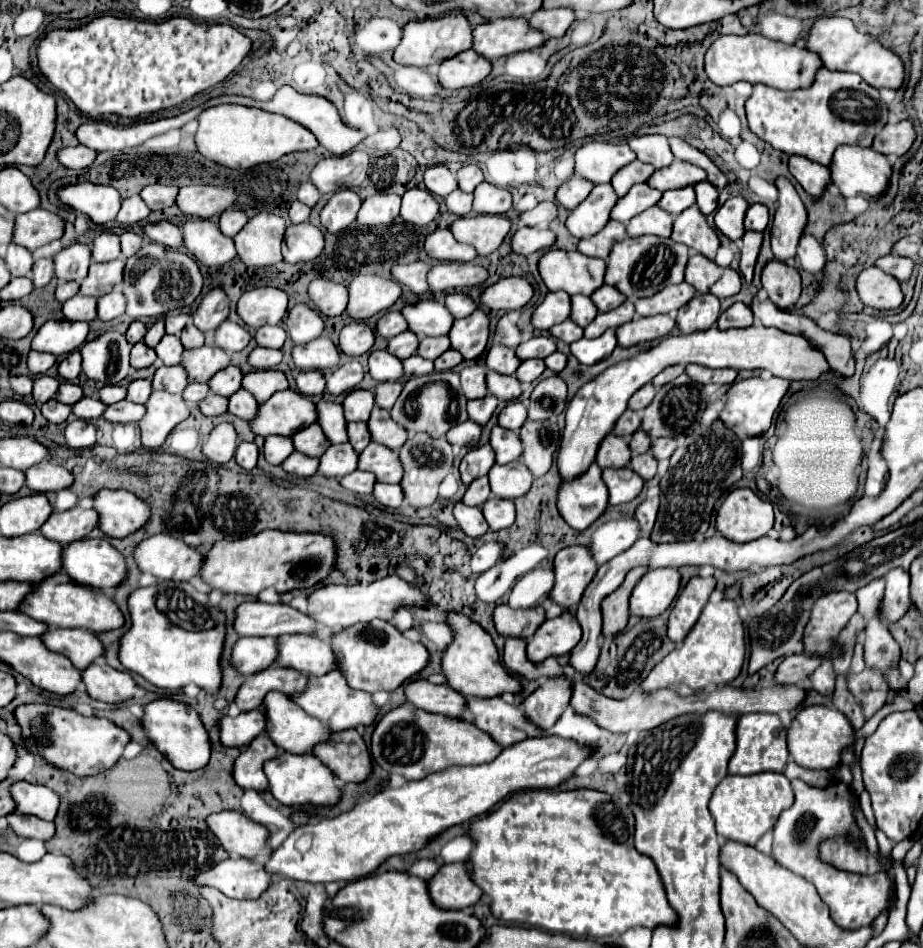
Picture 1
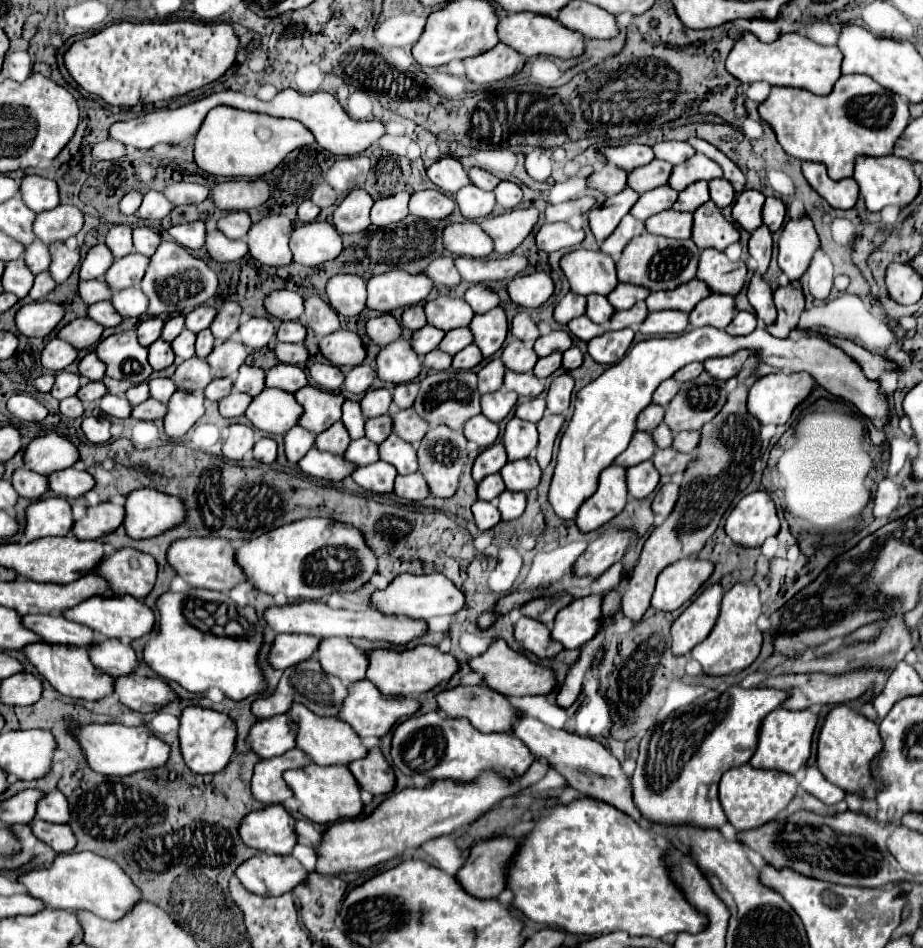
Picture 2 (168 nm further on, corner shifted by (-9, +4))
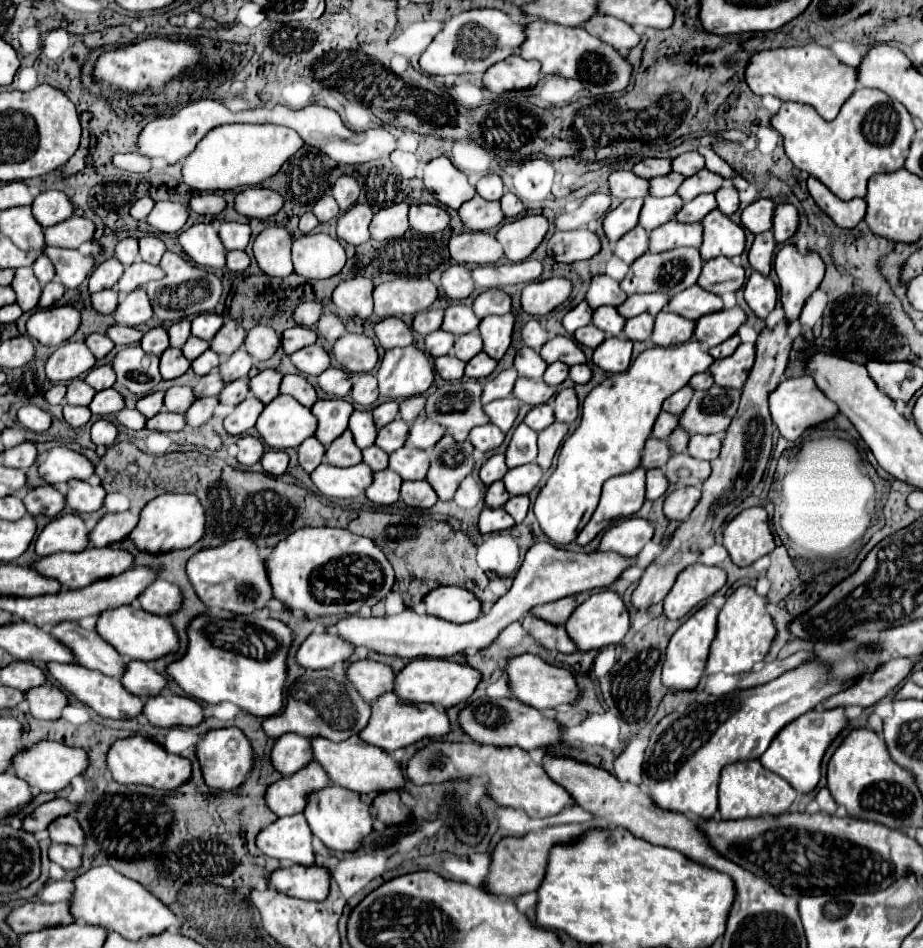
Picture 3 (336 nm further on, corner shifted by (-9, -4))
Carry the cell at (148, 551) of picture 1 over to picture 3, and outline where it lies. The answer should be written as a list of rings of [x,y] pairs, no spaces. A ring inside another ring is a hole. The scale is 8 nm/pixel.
[[[234,539],[220,547],[210,547],[194,553],[186,563],[186,575],[206,607],[220,607],[232,613],[246,615],[258,607],[264,607],[266,601],[272,597],[264,557],[260,555],[258,547],[248,539]]]

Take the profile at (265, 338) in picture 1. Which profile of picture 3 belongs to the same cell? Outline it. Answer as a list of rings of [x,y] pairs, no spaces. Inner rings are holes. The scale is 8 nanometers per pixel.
[[[296,325],[296,327],[284,331],[284,335],[282,335],[282,349],[284,349],[286,355],[290,355],[290,353],[294,353],[294,351],[298,351],[302,347],[308,347],[308,345],[316,343],[316,339],[318,337],[316,337],[316,333],[312,329]]]

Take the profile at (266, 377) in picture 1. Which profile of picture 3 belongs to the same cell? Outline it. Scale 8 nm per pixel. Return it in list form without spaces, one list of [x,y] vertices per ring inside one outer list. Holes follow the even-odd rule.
[[[284,375],[282,383],[280,383],[280,393],[294,397],[304,407],[312,407],[318,399],[314,387],[306,381],[304,375]]]

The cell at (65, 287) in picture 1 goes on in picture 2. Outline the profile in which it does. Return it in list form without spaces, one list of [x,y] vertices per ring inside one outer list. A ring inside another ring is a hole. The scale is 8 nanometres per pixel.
[[[96,279],[96,281],[80,281],[80,297],[88,303],[100,303],[100,301],[108,301],[112,295],[108,283],[104,279]]]

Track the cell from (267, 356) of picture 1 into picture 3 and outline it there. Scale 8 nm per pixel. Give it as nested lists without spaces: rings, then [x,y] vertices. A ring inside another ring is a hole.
[[[318,343],[308,345],[308,347],[292,353],[290,359],[296,365],[296,369],[302,371],[304,375],[314,375],[316,377],[318,373],[322,373],[324,369],[330,367],[330,357],[324,351],[324,347],[318,345]]]

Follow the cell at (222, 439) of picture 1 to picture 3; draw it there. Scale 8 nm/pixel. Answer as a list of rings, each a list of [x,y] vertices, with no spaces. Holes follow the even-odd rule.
[[[242,435],[236,441],[236,445],[238,445],[238,463],[246,465],[246,467],[252,467],[254,463],[258,463],[264,453],[262,441],[256,437],[250,437],[250,435]]]

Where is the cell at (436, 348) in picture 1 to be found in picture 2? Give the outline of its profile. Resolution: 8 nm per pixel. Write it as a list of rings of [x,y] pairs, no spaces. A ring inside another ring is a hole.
[[[460,327],[460,329],[452,329],[446,333],[444,341],[440,343],[440,349],[444,349],[446,353],[456,355],[458,351],[462,351],[464,347],[468,347],[474,341],[474,335],[468,327]]]

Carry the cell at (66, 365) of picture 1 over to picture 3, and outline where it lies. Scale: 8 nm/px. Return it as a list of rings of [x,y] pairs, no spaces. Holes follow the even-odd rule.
[[[100,365],[100,367],[92,367],[88,371],[88,375],[84,377],[84,381],[96,389],[96,391],[102,391],[102,389],[110,389],[116,381],[116,373],[110,369],[110,365]]]

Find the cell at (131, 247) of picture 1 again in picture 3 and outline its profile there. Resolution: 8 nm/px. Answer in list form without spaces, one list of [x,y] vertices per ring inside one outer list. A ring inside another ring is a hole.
[[[148,235],[148,237],[142,237],[140,239],[140,257],[146,263],[158,265],[158,261],[164,255],[164,251],[166,251],[166,247],[164,247],[164,243],[156,235]]]

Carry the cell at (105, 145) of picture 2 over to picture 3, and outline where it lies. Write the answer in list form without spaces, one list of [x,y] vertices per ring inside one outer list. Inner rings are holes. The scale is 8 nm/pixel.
[[[118,153],[112,157],[112,165],[118,169],[142,173],[142,171],[150,169],[150,159],[138,155],[138,153]]]

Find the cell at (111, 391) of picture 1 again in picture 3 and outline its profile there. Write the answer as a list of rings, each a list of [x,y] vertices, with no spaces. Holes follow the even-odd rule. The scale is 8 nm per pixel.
[[[162,391],[144,395],[144,397],[136,403],[136,409],[138,409],[144,417],[154,417],[154,415],[162,409],[162,399],[164,399],[164,393],[162,393]]]

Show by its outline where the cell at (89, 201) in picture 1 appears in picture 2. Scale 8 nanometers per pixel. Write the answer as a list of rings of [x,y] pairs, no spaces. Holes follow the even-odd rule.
[[[130,191],[130,193],[126,193],[126,195],[122,197],[122,201],[120,201],[120,211],[122,211],[124,215],[132,215],[132,213],[138,211],[140,203],[142,203],[142,193],[140,193],[140,191]]]

